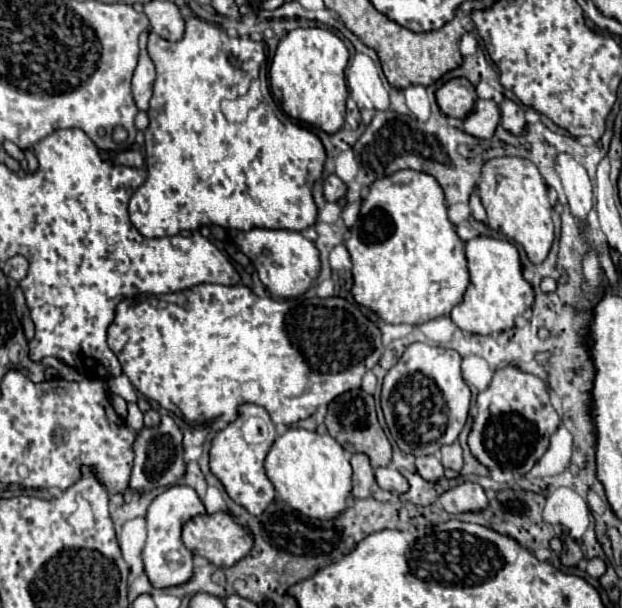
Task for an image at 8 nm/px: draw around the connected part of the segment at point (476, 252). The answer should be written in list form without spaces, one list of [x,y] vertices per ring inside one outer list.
[[[479,236],[465,244],[465,254],[469,260],[471,286],[467,288],[463,300],[451,310],[451,320],[465,332],[471,334],[493,334],[515,326],[515,318],[521,316],[535,302],[533,286],[523,278],[521,258],[517,248],[499,238]]]

